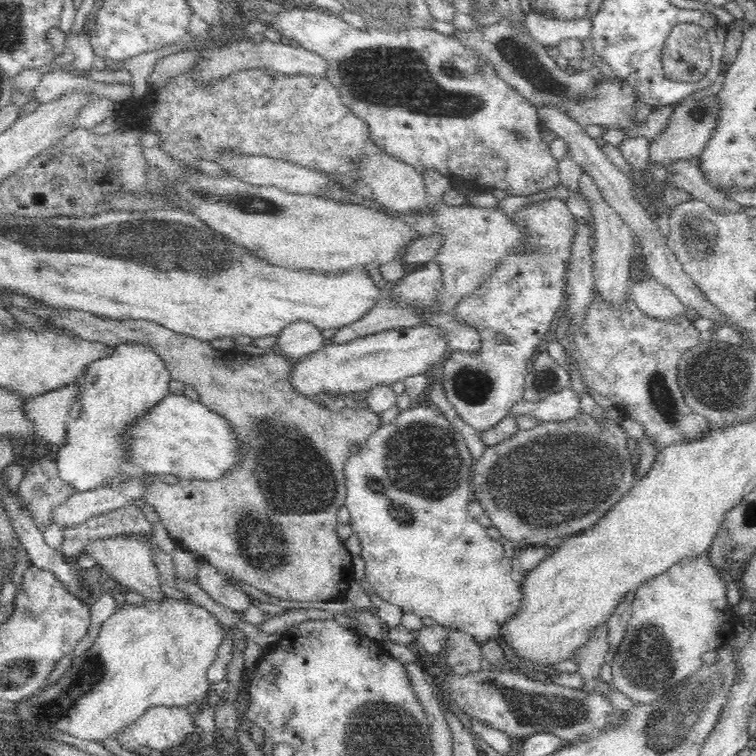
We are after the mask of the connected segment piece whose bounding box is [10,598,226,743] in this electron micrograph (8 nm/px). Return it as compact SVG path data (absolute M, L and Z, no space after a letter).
M145 598L144 604L139 607L124 604L102 623L94 644L71 660L70 670L55 684L46 685L28 698L18 701L10 714L22 722L17 731L38 737L50 738L48 735L52 732L62 732L97 743L106 738L118 738L124 728L138 720L152 706L187 707L206 701L212 685L206 676L224 638L226 627L211 612L194 604L191 599L189 603L182 603L174 598L164 602Z

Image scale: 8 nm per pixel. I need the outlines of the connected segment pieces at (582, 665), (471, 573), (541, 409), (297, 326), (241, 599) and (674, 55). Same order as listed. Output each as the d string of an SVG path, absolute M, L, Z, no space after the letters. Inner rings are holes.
M607 624L592 630L588 642L580 647L571 658L578 665L578 671L585 682L585 687L582 688L584 693L596 691L595 684L601 678L601 666L609 652L608 632Z
M414 405L408 408L405 411L400 412L397 418L388 425L382 426L379 430L376 430L375 434L368 436L368 440L365 443L360 444L361 448L357 453L352 453L351 457L346 461L344 467L344 474L346 480L346 491L348 494L346 496L345 505L347 506L349 513L350 513L350 521L349 525L351 526L352 532L356 532L360 544L362 545L361 550L361 557L364 559L365 562L365 575L364 578L361 578L359 581L359 585L364 589L364 592L369 596L380 596L382 600L386 600L386 602L390 602L390 604L394 604L394 606L399 606L404 613L410 612L414 613L418 616L424 618L425 616L429 616L433 618L437 624L440 624L442 627L456 629L458 631L467 633L472 635L476 640L478 645L486 644L490 642L493 638L500 638L501 635L501 627L503 626L504 622L518 610L520 607L520 596L522 596L522 592L520 592L520 577L522 573L514 571L511 564L511 559L504 556L504 544L502 541L504 539L493 540L490 538L488 533L486 533L485 526L482 526L480 523L476 522L467 511L468 503L473 500L472 497L472 485L471 485L471 478L473 474L473 463L474 459L472 459L472 455L470 455L470 449L468 449L468 443L466 443L466 439L464 435L462 435L452 424L441 414L438 410L433 410L430 407L422 406L422 405Z
M571 388L552 394L542 401L530 402L522 398L512 406L509 416L534 416L541 423L576 419L581 411L581 394Z
M307 320L289 324L277 334L273 352L291 361L300 360L327 345L321 331Z
M204 562L199 564L199 587L203 588L212 600L226 608L238 612L248 610L252 606L260 606L256 600L247 595L242 589L228 582L228 578L214 566Z
M696 24L676 25L662 52L663 73L678 82L698 82L711 64L711 46L705 30Z

